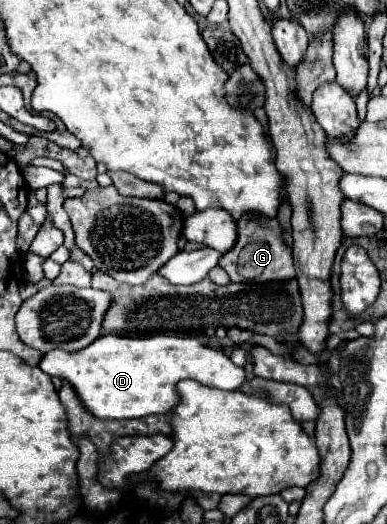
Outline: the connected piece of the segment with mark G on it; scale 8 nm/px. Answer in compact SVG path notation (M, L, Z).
M251 213L241 215L241 219L237 221L239 227L239 239L235 243L235 247L231 251L227 251L223 255L223 259L219 261L219 265L227 271L227 275L231 277L231 281L257 281L257 283L265 283L265 281L275 281L275 279L291 279L295 277L295 269L293 269L293 259L291 259L291 247L285 243L283 239L283 227L279 225L277 217L265 217L265 215L255 215L251 217Z

